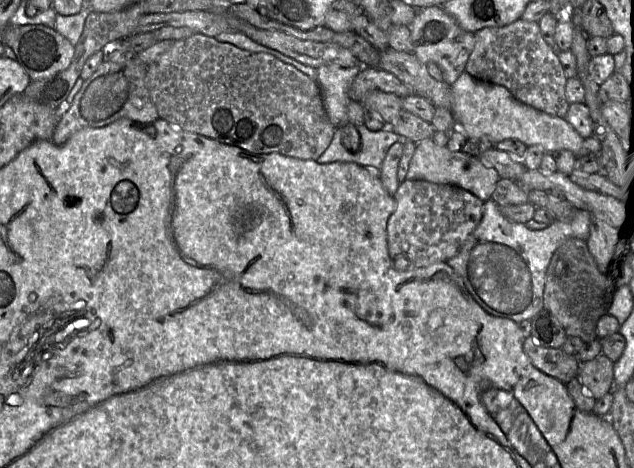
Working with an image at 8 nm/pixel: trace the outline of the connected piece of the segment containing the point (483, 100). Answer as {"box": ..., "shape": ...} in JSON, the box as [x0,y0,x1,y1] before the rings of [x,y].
{"box":[451,71,584,153],"shape":[[[463,71],[451,84],[452,107],[456,124],[466,137],[488,138],[497,143],[503,139],[515,138],[525,145],[538,145],[544,150],[570,150],[573,153],[582,149],[584,138],[565,120],[553,116],[517,100],[504,86],[473,77]]]}

